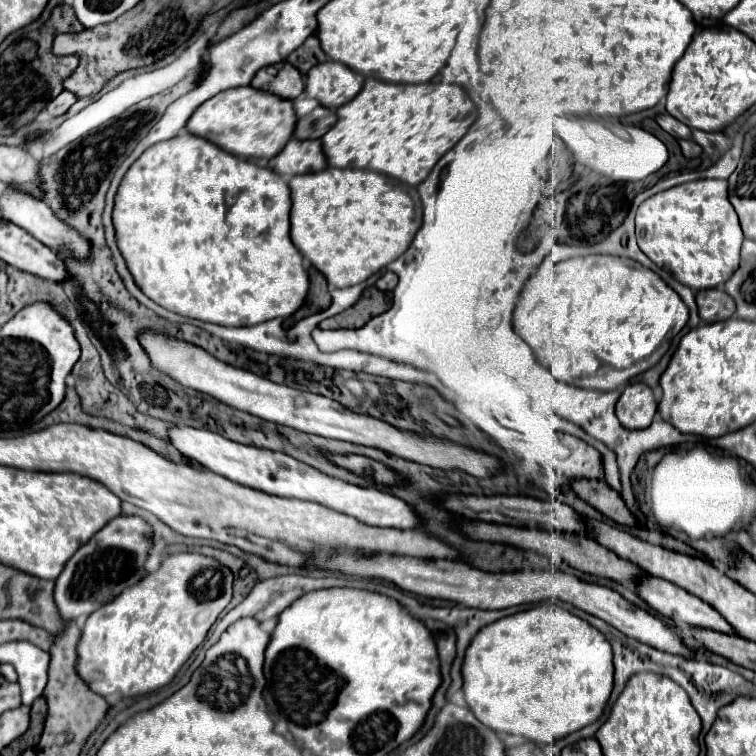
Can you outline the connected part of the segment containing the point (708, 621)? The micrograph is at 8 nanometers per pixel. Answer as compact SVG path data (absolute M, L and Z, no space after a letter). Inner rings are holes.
M642 578L638 594L662 616L672 618L678 626L708 628L722 634L734 634L734 628L708 602L678 588L662 578Z

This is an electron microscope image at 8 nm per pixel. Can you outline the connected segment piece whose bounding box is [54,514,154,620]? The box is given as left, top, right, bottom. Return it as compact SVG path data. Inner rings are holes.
M120 514L98 530L90 542L84 544L72 560L68 560L64 572L56 580L54 600L62 618L76 620L80 616L90 616L120 592L138 584L138 580L148 574L144 564L152 548L152 536L152 526L134 514Z

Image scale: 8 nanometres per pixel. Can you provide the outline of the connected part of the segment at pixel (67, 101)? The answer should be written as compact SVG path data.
M64 90L60 96L56 96L54 100L50 100L48 102L48 112L56 118L56 116L62 116L62 114L66 114L68 110L70 110L70 106L76 102L78 98L72 94L72 92L68 92L68 90Z

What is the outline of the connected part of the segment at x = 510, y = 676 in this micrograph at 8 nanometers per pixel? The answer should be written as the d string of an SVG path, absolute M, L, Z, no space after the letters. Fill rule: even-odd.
M542 604L480 630L464 656L462 676L466 704L484 726L496 732L518 734L538 744L552 744L602 716L614 688L612 646L586 620L556 604Z

